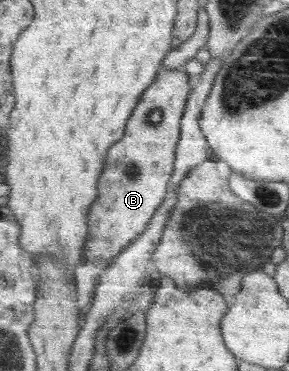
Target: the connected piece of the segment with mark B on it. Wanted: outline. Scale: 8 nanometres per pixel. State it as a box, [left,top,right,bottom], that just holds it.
[87,69,194,269]

